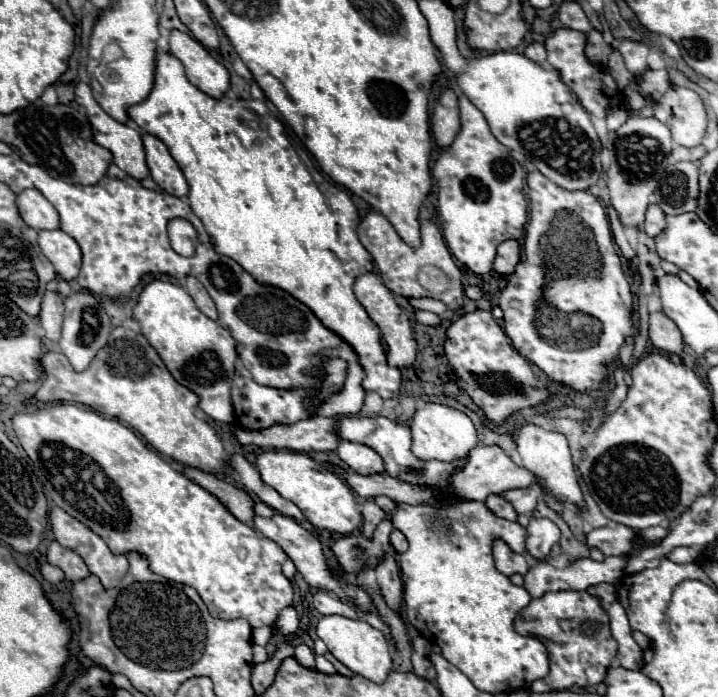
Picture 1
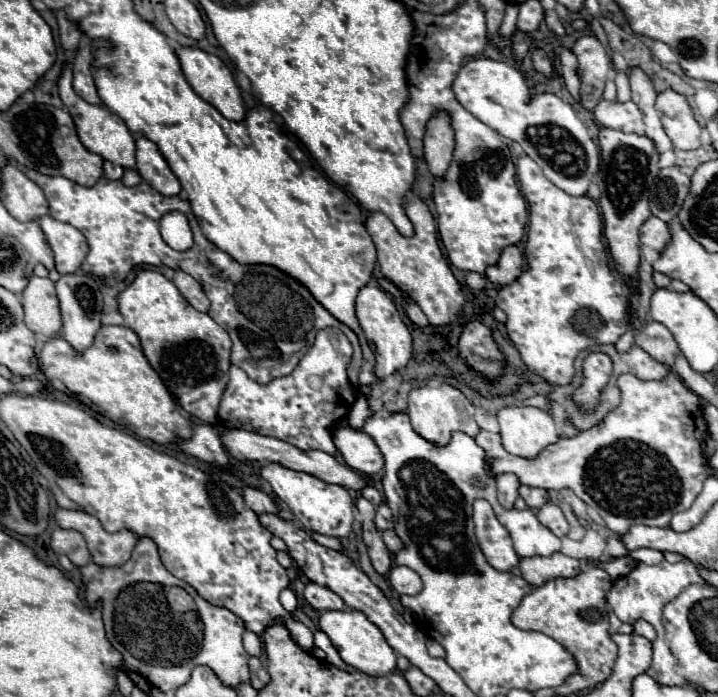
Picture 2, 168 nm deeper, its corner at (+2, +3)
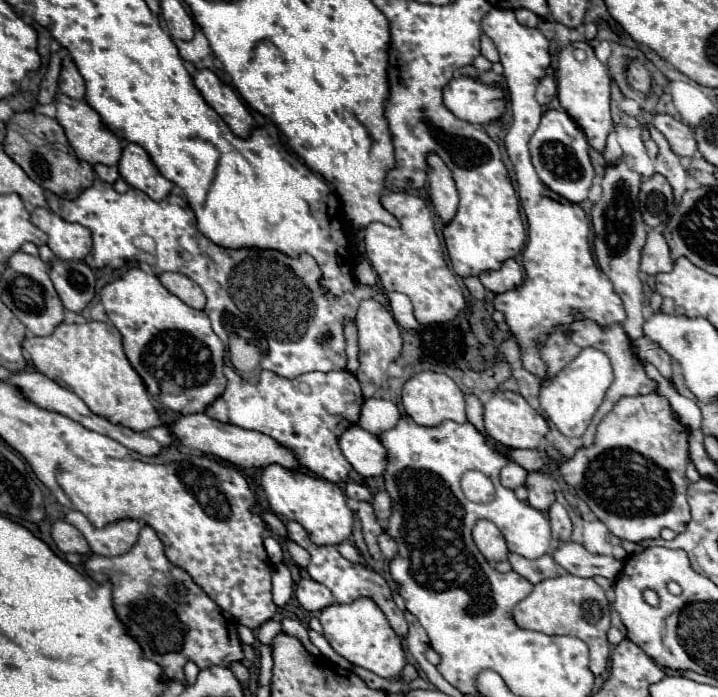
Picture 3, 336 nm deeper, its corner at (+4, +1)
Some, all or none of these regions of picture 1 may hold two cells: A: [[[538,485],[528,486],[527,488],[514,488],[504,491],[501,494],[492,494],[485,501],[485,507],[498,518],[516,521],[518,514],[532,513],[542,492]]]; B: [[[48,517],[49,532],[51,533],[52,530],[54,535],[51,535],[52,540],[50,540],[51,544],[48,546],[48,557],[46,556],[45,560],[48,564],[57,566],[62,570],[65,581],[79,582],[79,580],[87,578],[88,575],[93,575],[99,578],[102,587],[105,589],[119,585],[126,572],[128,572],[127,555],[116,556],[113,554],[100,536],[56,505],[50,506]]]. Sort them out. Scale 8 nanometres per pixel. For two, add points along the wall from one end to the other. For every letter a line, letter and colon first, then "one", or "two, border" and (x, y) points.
A: two, border (498, 494), (513, 507), (517, 514)
B: two, border (52, 539), (54, 538), (63, 547), (71, 549), (83, 561), (91, 574)

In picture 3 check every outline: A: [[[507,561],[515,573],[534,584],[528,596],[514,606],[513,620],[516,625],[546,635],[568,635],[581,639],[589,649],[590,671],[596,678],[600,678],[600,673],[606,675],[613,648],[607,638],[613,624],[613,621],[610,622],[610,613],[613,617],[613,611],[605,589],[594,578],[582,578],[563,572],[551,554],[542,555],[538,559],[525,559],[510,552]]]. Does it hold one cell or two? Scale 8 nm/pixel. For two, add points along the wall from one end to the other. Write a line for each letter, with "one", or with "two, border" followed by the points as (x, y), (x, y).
A: two, border (563, 572), (553, 577), (544, 578), (534, 584)

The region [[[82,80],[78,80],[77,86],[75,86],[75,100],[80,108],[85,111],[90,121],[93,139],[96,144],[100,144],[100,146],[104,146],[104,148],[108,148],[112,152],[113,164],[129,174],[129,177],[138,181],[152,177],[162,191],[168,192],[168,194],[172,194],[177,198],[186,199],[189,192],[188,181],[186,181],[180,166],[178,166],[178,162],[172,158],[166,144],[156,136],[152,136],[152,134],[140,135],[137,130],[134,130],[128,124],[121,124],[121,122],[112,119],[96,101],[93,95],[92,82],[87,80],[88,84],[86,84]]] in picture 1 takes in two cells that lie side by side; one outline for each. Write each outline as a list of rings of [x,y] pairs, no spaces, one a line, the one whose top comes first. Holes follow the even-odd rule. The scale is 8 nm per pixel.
[[[78,80],[77,86],[75,86],[75,100],[80,105],[80,108],[85,111],[90,121],[93,139],[96,141],[96,144],[108,148],[112,152],[113,164],[116,164],[120,170],[129,174],[129,177],[135,178],[138,181],[151,177],[148,164],[146,164],[142,135],[137,130],[134,130],[134,128],[128,126],[128,124],[121,124],[121,122],[112,119],[109,114],[106,114],[93,95],[92,82],[87,80],[88,84],[86,84],[82,80]]]
[[[145,133],[142,135],[146,164],[150,175],[159,189],[177,198],[186,199],[189,186],[178,162],[172,158],[170,151],[162,140]]]

